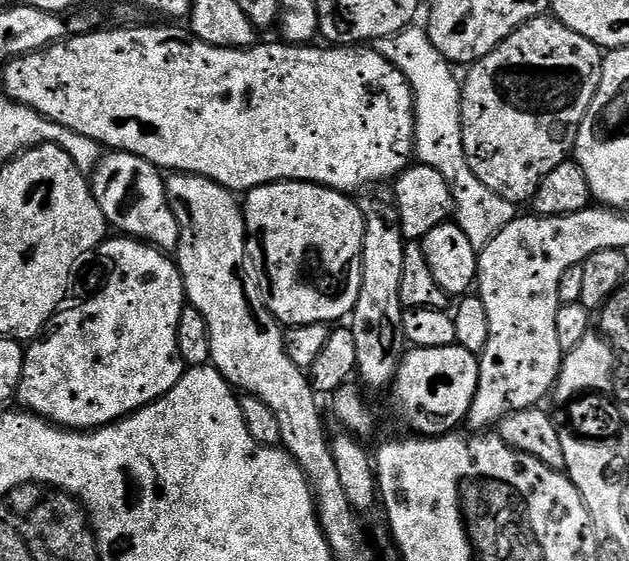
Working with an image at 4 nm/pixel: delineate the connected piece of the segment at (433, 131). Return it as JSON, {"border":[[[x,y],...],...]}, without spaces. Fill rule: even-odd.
{"border":[[[410,28],[392,34],[390,38],[380,38],[375,48],[389,63],[407,80],[413,90],[413,145],[418,163],[433,166],[436,172],[443,174],[443,179],[450,186],[453,197],[452,217],[467,240],[471,240],[474,248],[480,252],[482,248],[507,224],[518,217],[519,210],[514,203],[503,200],[503,196],[495,196],[475,172],[467,164],[467,155],[463,148],[463,132],[461,131],[461,88],[459,78],[453,75],[454,67],[431,44],[428,33],[424,29]]]}

